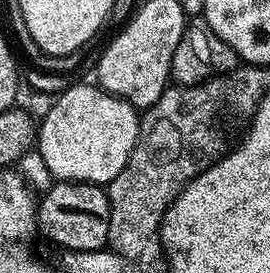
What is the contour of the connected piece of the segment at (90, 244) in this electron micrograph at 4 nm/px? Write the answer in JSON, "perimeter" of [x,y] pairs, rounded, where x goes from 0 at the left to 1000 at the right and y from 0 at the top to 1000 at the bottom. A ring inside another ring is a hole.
{"perimeter":[[[215,663],[152,718],[133,758],[133,832],[159,846],[215,912],[252,919],[370,919],[400,890],[407,718],[341,670]]]}

